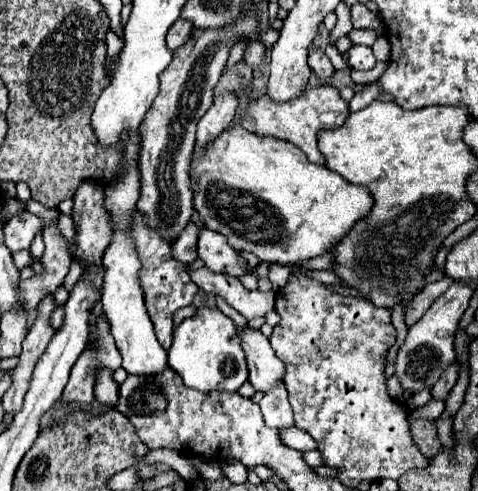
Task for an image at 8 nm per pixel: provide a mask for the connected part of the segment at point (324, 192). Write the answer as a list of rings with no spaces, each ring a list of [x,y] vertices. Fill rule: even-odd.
[[[241,124],[231,126],[211,140],[197,160],[191,160],[191,190],[193,206],[199,212],[203,228],[227,236],[233,248],[247,250],[271,264],[293,264],[297,260],[325,254],[329,246],[341,240],[357,220],[369,214],[373,206],[369,190],[349,184],[337,172],[321,164],[313,164],[293,144],[273,136],[259,136],[245,130]]]

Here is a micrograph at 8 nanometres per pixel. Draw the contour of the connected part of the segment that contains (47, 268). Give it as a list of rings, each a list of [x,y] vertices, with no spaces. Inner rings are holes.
[[[57,220],[43,230],[43,242],[47,246],[41,260],[43,272],[29,280],[21,280],[19,284],[19,294],[25,304],[25,310],[35,308],[47,294],[55,294],[55,290],[63,284],[63,278],[67,276],[73,260],[67,250],[65,238],[57,228]]]

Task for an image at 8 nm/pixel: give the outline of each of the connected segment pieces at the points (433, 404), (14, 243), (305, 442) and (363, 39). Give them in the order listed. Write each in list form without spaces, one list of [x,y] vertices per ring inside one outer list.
[[[431,400],[427,406],[423,406],[423,408],[419,408],[419,410],[413,410],[411,416],[413,416],[413,420],[417,420],[417,418],[437,420],[439,414],[443,412],[443,408],[445,408],[445,404],[443,404],[441,400]]]
[[[19,210],[11,220],[5,222],[5,246],[11,252],[27,250],[33,242],[33,238],[43,230],[43,220],[27,210]]]
[[[287,428],[287,430],[279,430],[281,440],[285,444],[289,444],[291,448],[299,450],[299,452],[309,452],[309,450],[317,450],[317,444],[299,428]]]
[[[351,30],[347,36],[349,36],[351,44],[371,46],[377,40],[377,36],[381,36],[381,34],[379,32],[373,32],[373,30]]]

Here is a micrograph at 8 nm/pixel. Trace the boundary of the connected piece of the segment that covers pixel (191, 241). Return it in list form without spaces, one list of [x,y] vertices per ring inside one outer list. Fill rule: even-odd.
[[[189,222],[185,226],[185,230],[181,232],[181,236],[173,242],[171,246],[171,256],[177,260],[177,262],[183,262],[183,264],[191,264],[193,260],[197,260],[197,226],[193,222]]]

